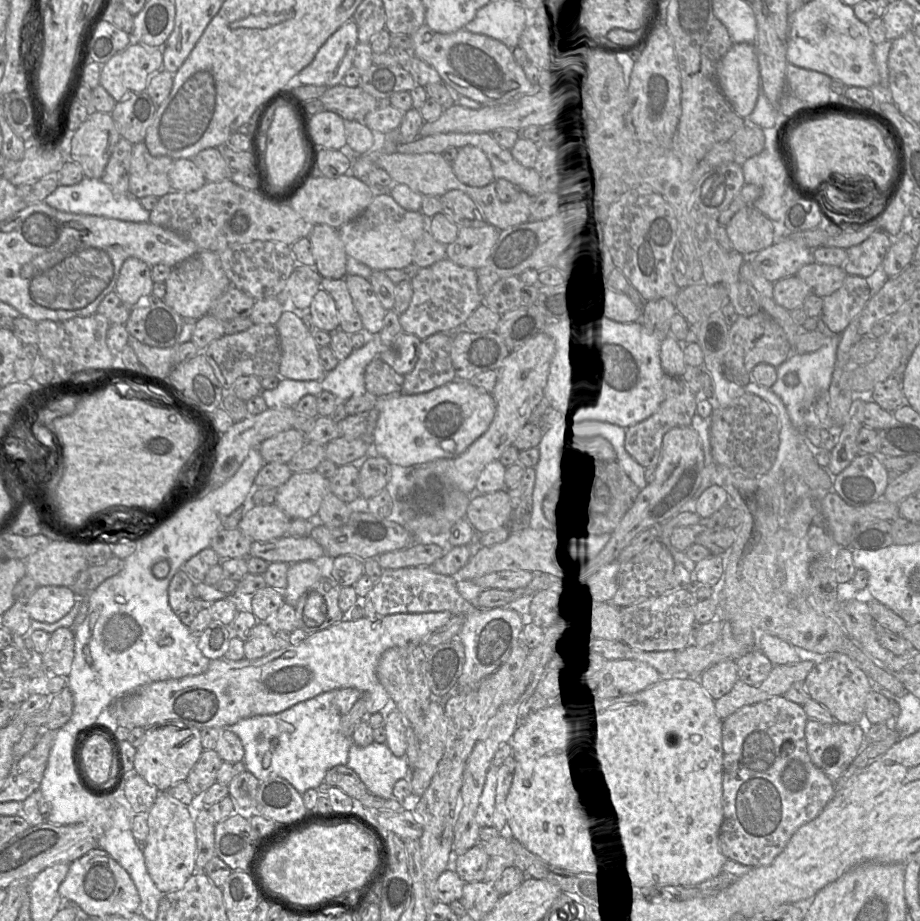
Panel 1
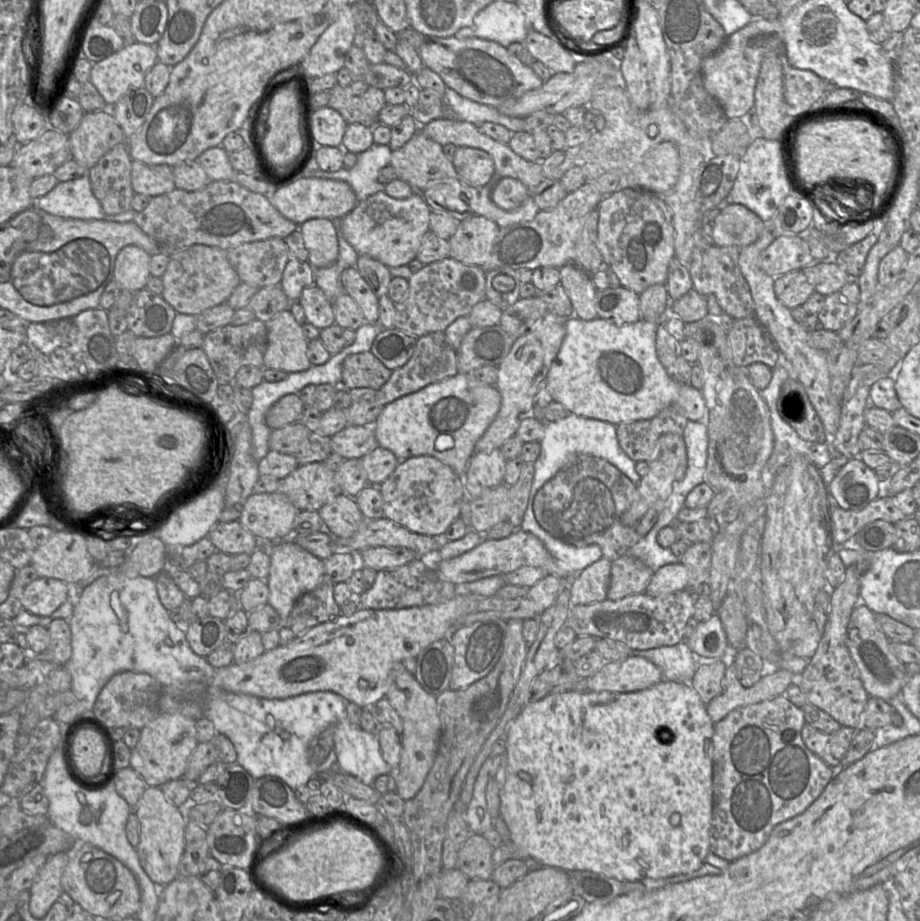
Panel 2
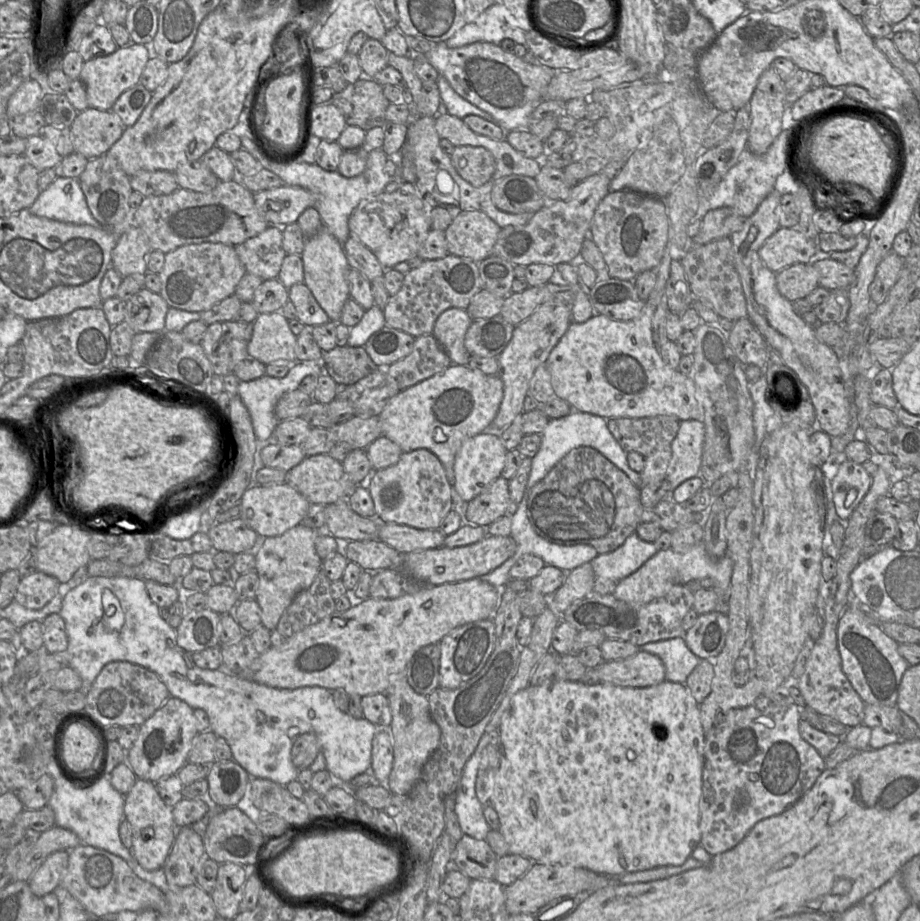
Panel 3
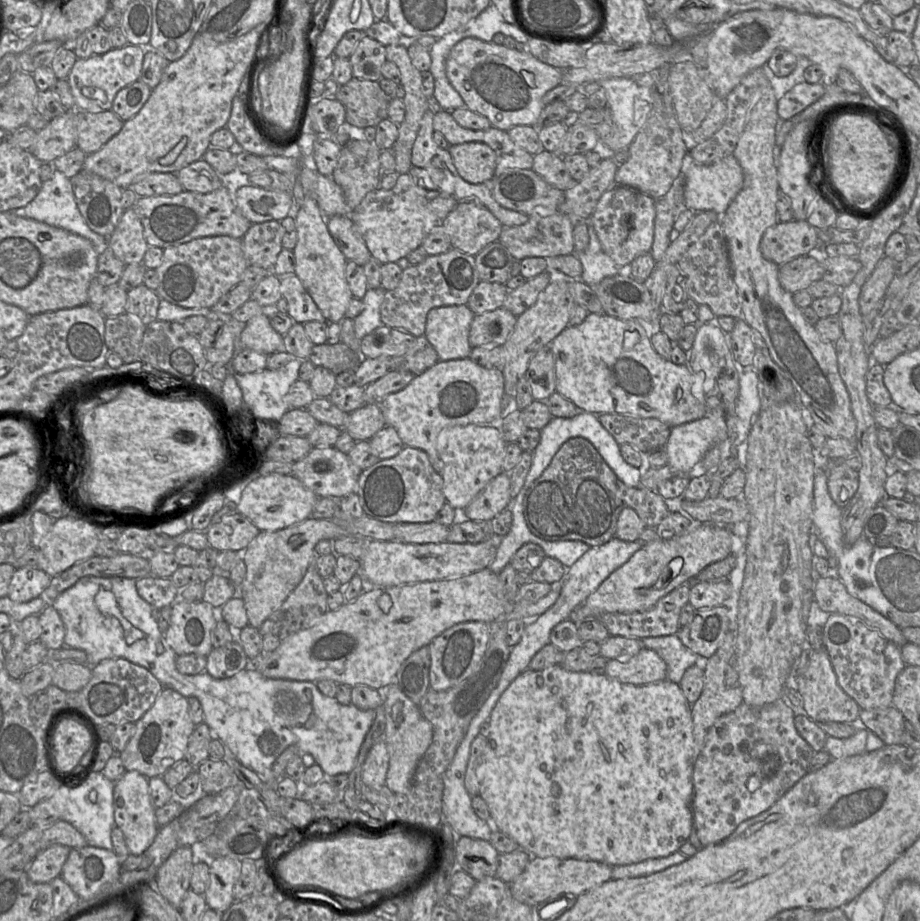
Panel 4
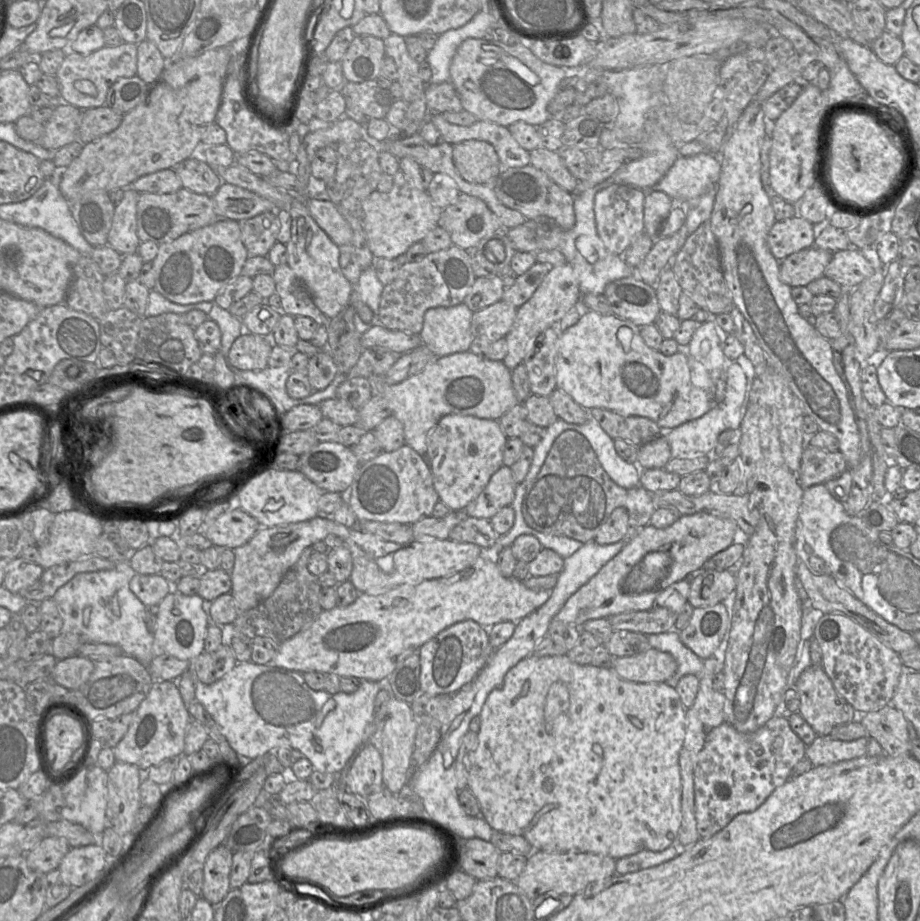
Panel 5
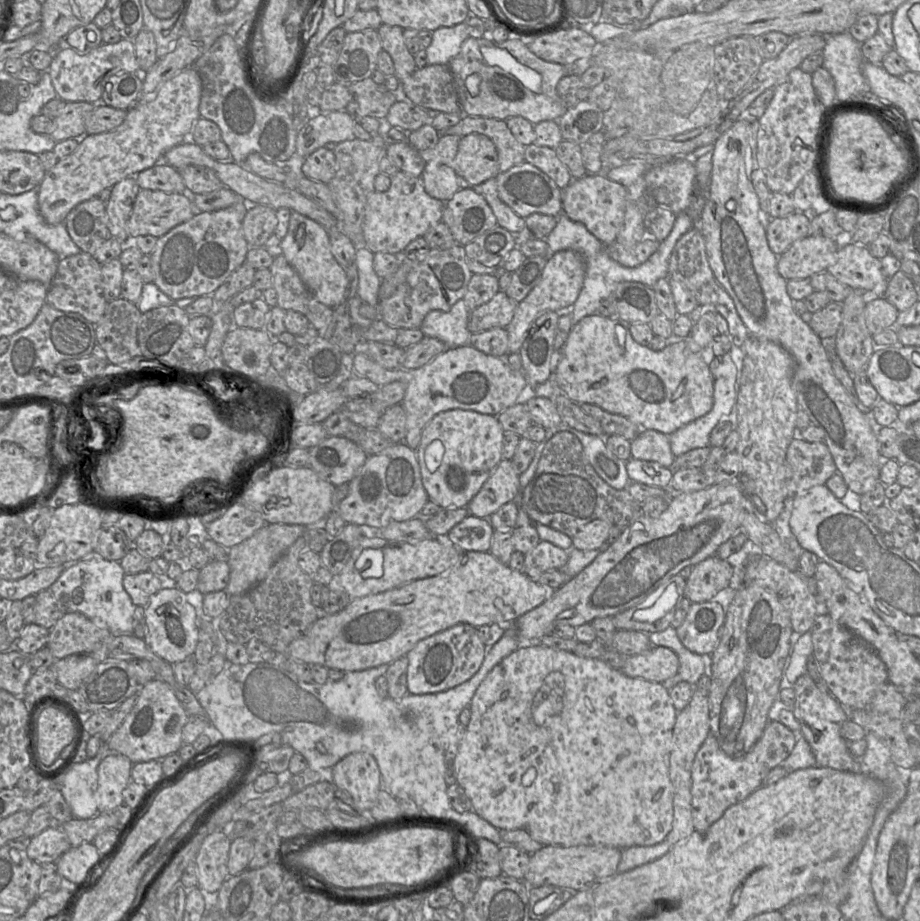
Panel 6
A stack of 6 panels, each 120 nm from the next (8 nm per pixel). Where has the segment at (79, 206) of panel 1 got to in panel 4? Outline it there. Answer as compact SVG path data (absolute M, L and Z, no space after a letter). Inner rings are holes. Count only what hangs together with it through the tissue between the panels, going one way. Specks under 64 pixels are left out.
M56 170L52 177L43 182L42 187L36 197L26 206L8 210L19 217L33 219L39 222L46 223L51 226L62 228L79 236L90 240L93 245L99 250L106 248L107 238L92 231L85 223L76 204L71 180L63 173Z

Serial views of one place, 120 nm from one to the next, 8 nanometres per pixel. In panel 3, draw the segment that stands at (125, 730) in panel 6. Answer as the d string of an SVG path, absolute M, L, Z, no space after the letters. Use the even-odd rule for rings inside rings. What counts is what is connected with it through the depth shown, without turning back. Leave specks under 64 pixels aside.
M169 697L168 700L141 726L132 747L126 752L125 762L137 779L156 783L162 778L177 775L188 762L188 754L198 735L194 709L183 700Z

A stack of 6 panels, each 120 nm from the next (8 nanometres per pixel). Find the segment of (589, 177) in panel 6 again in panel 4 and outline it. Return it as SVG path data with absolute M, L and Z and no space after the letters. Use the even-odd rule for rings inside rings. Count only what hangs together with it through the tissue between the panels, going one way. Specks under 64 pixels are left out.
M613 185L599 199L591 215L591 225L604 252L621 269L637 257L651 253L655 231L655 199L623 185Z

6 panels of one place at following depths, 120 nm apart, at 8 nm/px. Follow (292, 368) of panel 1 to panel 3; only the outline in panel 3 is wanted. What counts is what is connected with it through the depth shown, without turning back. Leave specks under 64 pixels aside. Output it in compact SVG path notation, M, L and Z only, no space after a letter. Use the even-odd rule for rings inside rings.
M280 311L262 313L253 322L247 353L265 365L276 361L295 363L296 339Z

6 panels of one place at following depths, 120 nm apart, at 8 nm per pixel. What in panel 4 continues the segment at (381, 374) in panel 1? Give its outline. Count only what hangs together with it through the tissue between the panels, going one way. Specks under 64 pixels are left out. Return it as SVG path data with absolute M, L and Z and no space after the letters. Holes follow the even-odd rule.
M346 344L314 345L308 358L316 367L321 366L338 375L345 371L356 371L360 366L363 357L356 353Z

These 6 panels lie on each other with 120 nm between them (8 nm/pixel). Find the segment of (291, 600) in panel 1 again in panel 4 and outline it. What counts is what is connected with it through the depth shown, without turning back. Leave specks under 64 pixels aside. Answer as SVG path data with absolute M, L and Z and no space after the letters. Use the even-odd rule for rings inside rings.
M308 517L307 519L294 524L292 526L289 526L287 528L283 528L276 531L260 531L259 534L250 542L250 544L245 548L245 550L242 552L242 560L244 561L246 565L246 574L245 578L242 582L242 584L239 586L239 596L243 599L245 604L245 609L248 617L248 625L259 628L261 624L273 613L275 612L284 602L284 600L288 597L288 595L295 589L295 587L301 582L303 579L307 568L310 564L310 561L312 559L312 556L314 554L314 548L316 544L321 540L337 540L340 538L344 538L347 536L355 536L350 535L348 531L346 531L344 528L339 526L334 519L314 519L311 517Z

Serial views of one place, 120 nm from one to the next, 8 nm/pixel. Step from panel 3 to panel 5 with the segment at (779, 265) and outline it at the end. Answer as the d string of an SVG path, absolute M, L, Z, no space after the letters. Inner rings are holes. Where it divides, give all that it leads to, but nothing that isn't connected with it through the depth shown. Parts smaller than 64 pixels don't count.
M800 216L776 222L767 239L768 247L778 261L814 246L814 242L813 224Z

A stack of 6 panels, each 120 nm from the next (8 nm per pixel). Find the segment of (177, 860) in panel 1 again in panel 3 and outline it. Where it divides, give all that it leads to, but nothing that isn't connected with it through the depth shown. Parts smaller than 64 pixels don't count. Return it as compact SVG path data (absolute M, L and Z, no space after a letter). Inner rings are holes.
M137 779L132 789L124 796L124 819L132 830L131 853L135 861L145 870L161 869L174 844L177 828L172 808L165 804L155 783Z

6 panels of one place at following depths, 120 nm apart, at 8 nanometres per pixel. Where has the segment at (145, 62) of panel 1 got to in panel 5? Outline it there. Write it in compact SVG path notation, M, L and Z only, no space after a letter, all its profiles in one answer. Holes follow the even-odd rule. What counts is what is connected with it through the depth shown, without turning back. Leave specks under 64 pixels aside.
M123 42L116 47L104 47L87 55L67 51L56 78L59 82L60 100L81 110L105 105L110 86L120 78L137 75L137 44Z

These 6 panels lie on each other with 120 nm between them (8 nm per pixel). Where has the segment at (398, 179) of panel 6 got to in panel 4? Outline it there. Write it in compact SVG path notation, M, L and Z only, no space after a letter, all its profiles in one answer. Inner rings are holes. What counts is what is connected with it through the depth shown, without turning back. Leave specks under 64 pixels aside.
M409 173L399 174L396 185L390 190L377 188L369 192L350 216L372 257L381 264L407 257L440 223L430 200L417 189Z

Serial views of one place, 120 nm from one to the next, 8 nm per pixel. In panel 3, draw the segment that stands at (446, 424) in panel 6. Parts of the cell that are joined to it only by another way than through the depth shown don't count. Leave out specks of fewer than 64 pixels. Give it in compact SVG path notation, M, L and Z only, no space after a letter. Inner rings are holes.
M487 430L465 441L457 453L454 473L454 489L466 502L484 492L496 479L502 476L506 463L507 450L504 447L499 431Z

